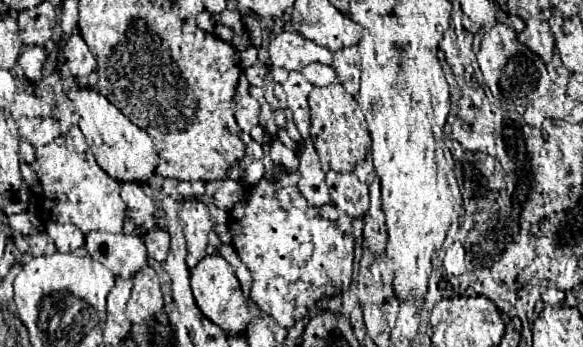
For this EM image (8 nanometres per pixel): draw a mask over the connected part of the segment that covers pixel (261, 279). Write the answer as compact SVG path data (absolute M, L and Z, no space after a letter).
M277 170L275 180L263 178L241 202L241 218L235 220L231 246L253 278L251 300L261 314L269 314L277 326L289 328L301 320L323 296L337 296L351 282L353 242L309 208L295 190L297 174Z

